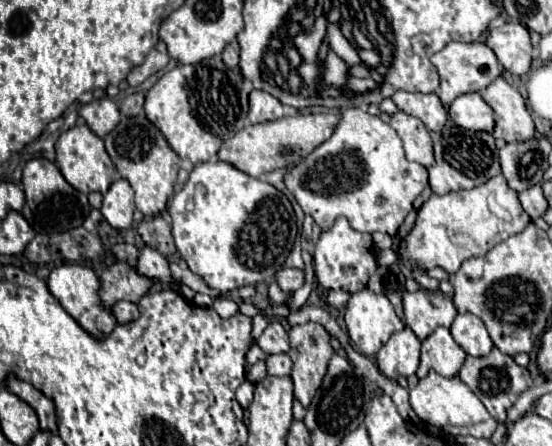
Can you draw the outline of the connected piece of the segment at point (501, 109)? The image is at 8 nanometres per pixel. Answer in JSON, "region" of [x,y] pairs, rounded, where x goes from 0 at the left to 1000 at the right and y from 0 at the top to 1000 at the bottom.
{"region":[[[911,173],[889,182],[871,213],[897,253],[897,312],[915,312],[918,321],[966,312],[969,280],[958,244],[951,240],[951,222]]]}

